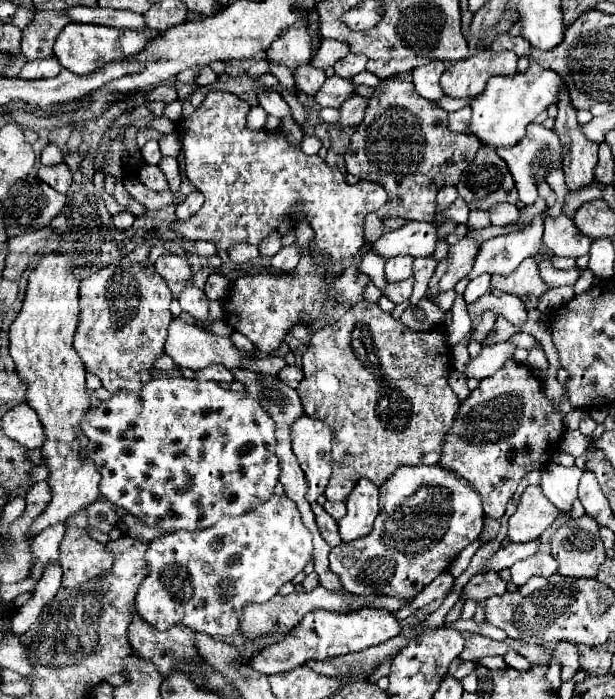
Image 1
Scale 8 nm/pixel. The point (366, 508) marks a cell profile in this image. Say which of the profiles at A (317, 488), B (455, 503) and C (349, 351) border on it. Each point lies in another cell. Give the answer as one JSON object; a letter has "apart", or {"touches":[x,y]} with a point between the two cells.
{"A":"apart","B":{"touches":[373,524]},"C":{"touches":[358,481]}}

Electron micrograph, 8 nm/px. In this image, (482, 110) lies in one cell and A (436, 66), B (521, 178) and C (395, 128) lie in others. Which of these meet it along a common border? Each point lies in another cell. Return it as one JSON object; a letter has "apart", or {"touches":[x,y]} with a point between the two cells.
{"A":"apart","B":{"touches":[519,140]},"C":{"touches":[477,137]}}

